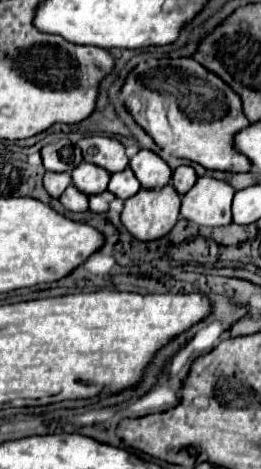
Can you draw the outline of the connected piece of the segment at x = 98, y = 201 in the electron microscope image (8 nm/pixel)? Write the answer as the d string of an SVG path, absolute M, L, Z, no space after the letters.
M102 192L102 194L90 196L90 210L92 210L92 212L98 212L98 214L108 212L110 202L112 202L114 198L116 198L116 196L114 196L112 192Z

